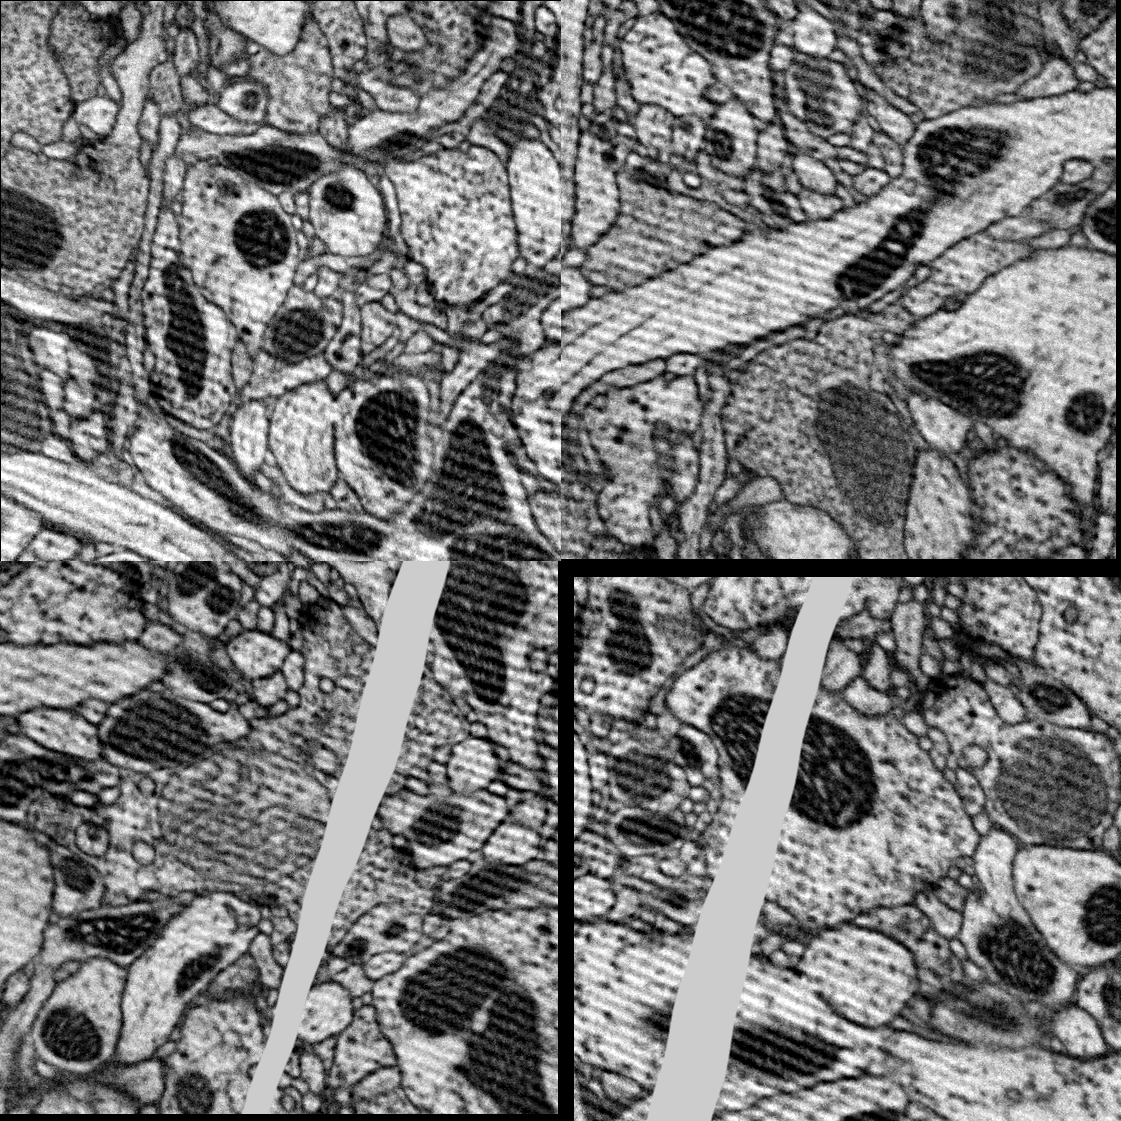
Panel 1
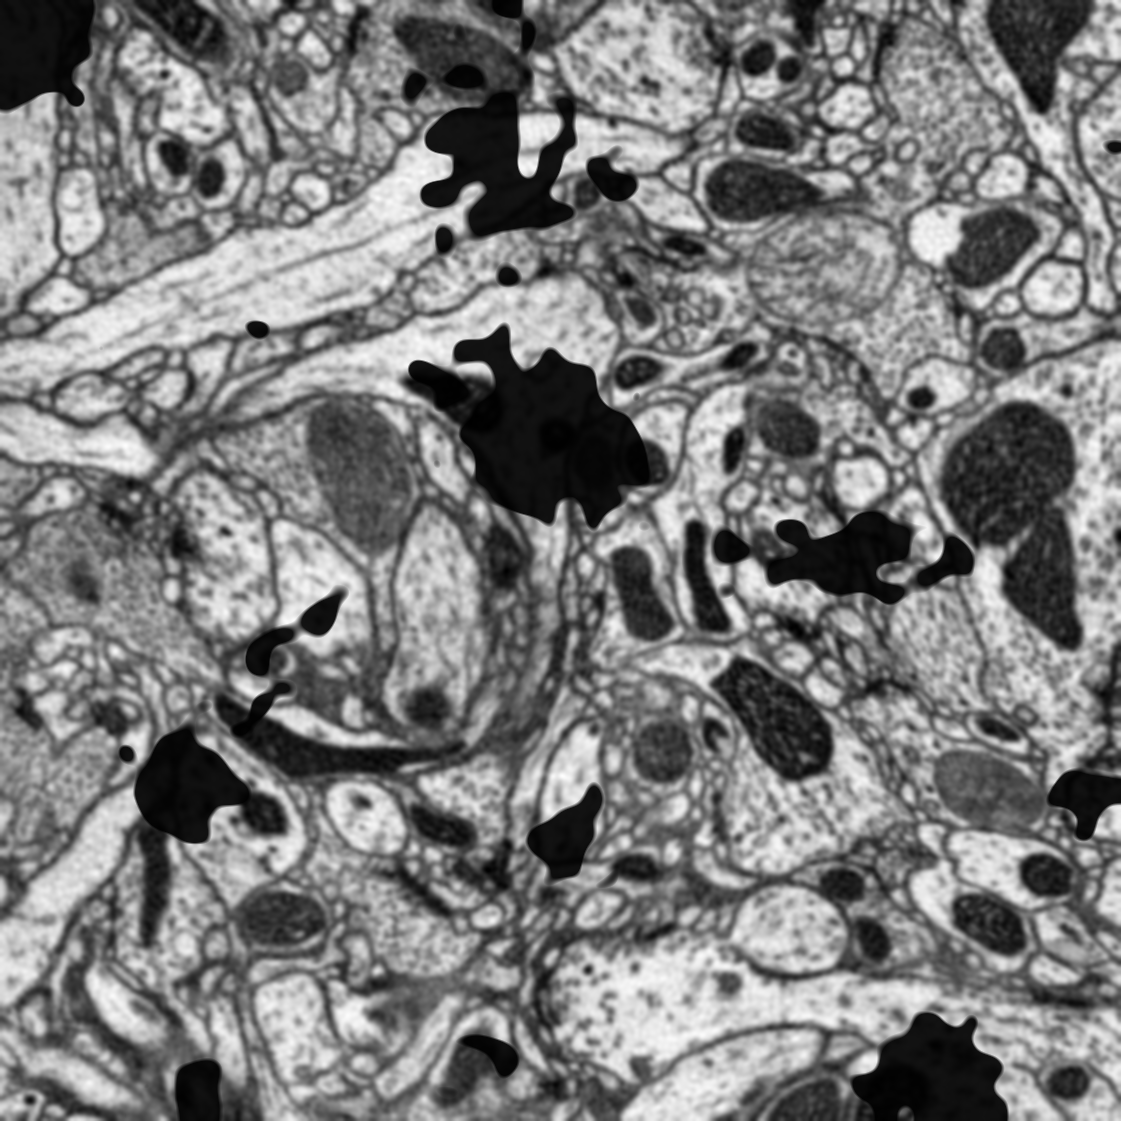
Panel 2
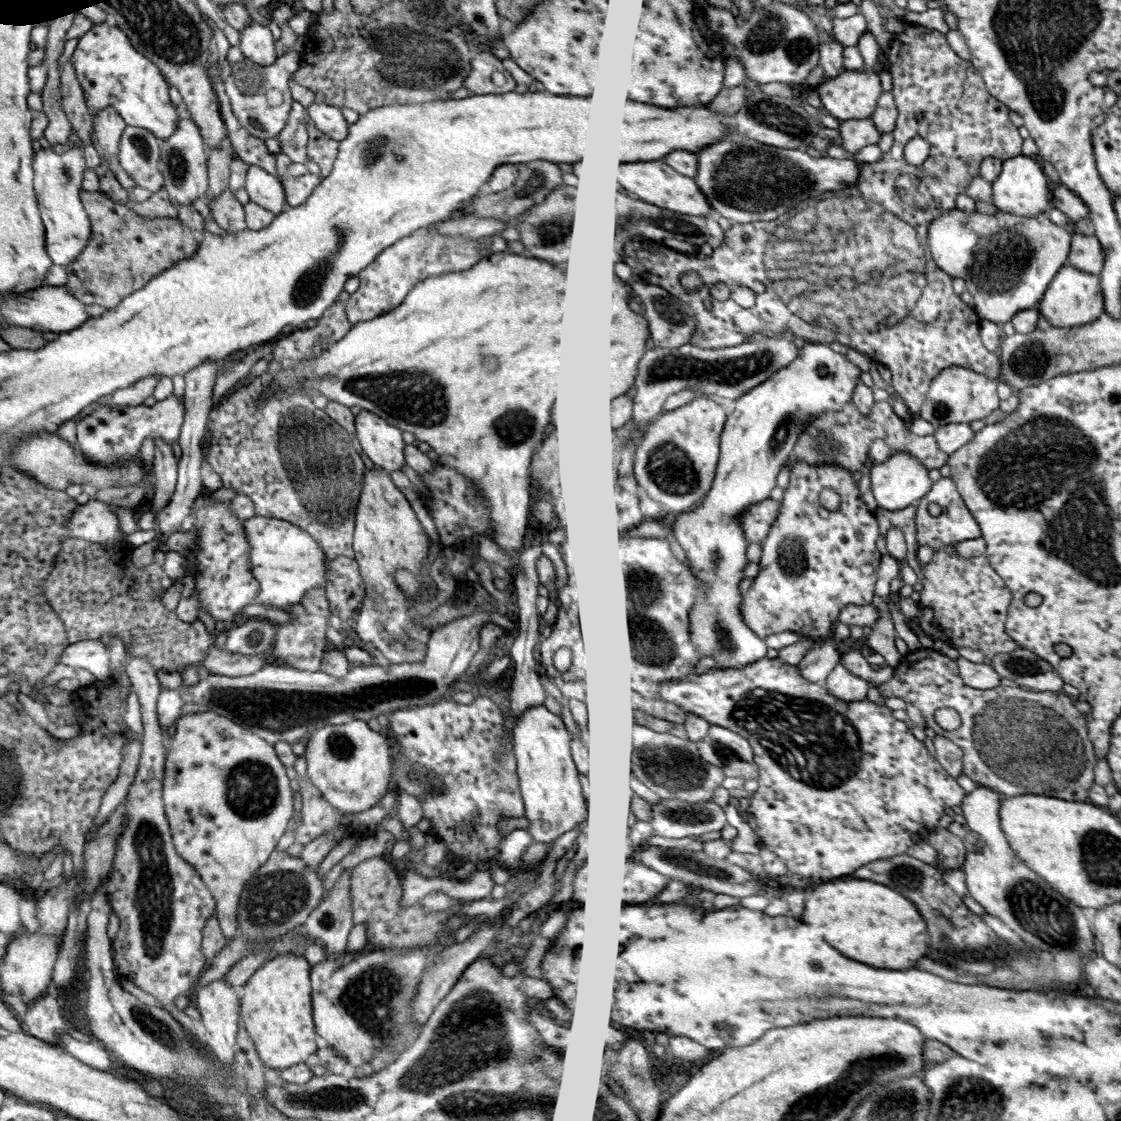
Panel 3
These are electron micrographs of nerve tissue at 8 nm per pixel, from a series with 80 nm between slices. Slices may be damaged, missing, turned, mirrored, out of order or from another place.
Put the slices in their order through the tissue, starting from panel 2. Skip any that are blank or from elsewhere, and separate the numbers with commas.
2, 3, 1

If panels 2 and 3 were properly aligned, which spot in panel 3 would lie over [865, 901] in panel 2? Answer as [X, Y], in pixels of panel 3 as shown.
[928, 897]

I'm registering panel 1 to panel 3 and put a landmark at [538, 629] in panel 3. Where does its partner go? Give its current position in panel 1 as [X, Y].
[535, 75]

